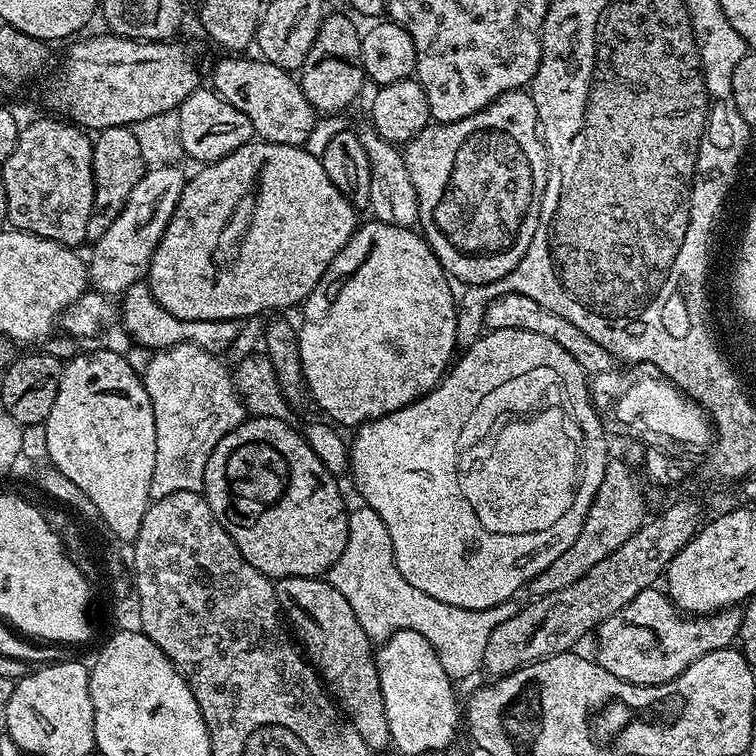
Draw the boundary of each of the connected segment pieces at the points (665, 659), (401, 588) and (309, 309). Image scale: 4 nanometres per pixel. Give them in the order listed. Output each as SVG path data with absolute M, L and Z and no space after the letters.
M655 587L642 590L633 600L626 602L618 614L606 618L606 622L595 629L594 659L597 664L610 670L621 685L659 686L670 682L682 674L690 662L702 658L702 654L733 647L740 635L743 607L717 608L709 611L709 616L685 614L673 601L672 605L667 600L669 597L663 591L656 591Z
M359 507L349 511L346 548L338 562L328 569L328 583L342 594L342 598L346 598L346 602L350 602L350 610L354 610L358 622L362 622L362 630L366 630L373 642L389 640L400 628L414 630L422 634L430 646L434 646L442 662L442 670L446 670L453 682L460 682L476 671L479 673L484 667L486 642L490 634L518 611L517 605L509 602L486 610L466 610L462 606L438 602L438 598L430 598L430 594L422 594L422 590L410 586L410 582L402 578L392 553L386 522L378 518L374 509Z
M373 219L371 223L361 223L346 242L346 246L342 246L342 250L334 258L334 262L330 262L326 274L322 274L318 286L314 286L314 290L304 301L302 305L304 317L301 318L300 324L298 323L300 361L304 371L304 383L311 399L313 401L316 399L317 406L325 412L326 415L324 416L329 421L335 422L337 425L345 424L349 430L355 429L368 420L377 420L386 414L405 408L406 405L413 404L415 400L432 391L444 379L444 373L453 363L454 353L457 351L456 313L458 311L458 296L457 293L452 293L451 286L453 287L453 285L450 283L450 277L438 262L436 255L432 253L432 247L428 245L428 241L419 231L412 228L383 224L382 221L377 219Z

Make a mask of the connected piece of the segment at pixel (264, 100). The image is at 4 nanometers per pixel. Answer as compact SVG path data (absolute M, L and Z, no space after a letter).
M240 54L225 57L212 68L211 87L223 100L230 102L230 106L242 110L246 118L250 118L253 133L271 144L295 148L307 145L316 128L318 113L300 88L299 79L289 69L274 66L263 58L243 60L245 57Z

